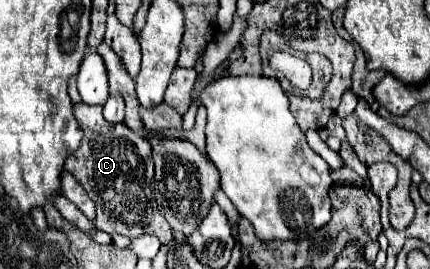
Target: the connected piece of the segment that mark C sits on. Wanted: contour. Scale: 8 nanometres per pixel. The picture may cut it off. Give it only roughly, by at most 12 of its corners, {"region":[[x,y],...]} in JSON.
{"region":[[100,105],[64,167],[96,203],[96,229],[130,239],[172,229],[154,199],[150,141]]}

